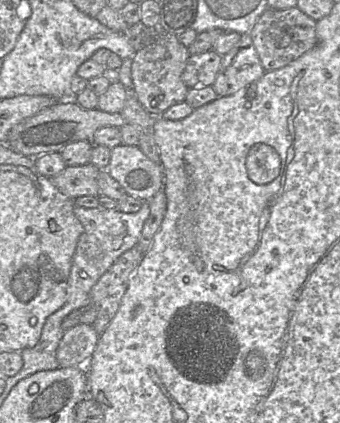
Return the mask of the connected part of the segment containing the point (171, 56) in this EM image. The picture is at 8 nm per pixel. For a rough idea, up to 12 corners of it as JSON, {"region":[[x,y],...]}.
{"region":[[157,32],[133,55],[135,95],[152,116],[185,101],[188,48]]}

